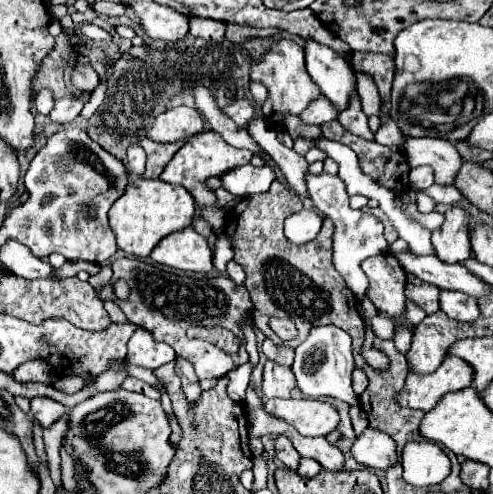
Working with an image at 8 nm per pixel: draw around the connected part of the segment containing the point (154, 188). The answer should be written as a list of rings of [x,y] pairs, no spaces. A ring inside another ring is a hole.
[[[136,179],[132,181],[124,195],[114,201],[108,219],[110,219],[110,229],[116,235],[118,249],[122,249],[126,255],[134,255],[140,259],[150,257],[152,249],[158,245],[160,239],[166,235],[184,229],[186,225],[192,225],[194,217],[194,197],[178,185],[164,183],[160,179]]]

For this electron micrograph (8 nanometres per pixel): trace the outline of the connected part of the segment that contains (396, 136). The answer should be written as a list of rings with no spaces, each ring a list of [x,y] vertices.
[[[386,115],[386,125],[380,125],[380,129],[376,133],[376,141],[390,149],[398,149],[398,145],[402,145],[402,133],[388,115]]]

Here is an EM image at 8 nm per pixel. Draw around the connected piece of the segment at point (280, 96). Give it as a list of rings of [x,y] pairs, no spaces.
[[[280,39],[272,43],[262,59],[252,63],[250,79],[260,81],[268,89],[268,99],[262,107],[262,113],[270,123],[282,123],[284,115],[300,115],[302,109],[310,105],[310,101],[320,97],[318,85],[314,85],[314,81],[310,81],[310,75],[306,73],[304,47],[292,39]]]

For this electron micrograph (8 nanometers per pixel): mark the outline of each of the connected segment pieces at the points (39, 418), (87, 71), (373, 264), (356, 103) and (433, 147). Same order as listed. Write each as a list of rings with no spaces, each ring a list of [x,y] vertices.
[[[36,397],[32,401],[32,419],[42,427],[50,427],[52,423],[56,423],[64,413],[66,413],[66,407],[62,403],[56,403],[52,399],[46,399],[46,397]]]
[[[76,63],[72,71],[72,85],[80,91],[94,91],[100,83],[98,73],[88,63]]]
[[[390,251],[380,253],[362,261],[362,271],[370,283],[366,297],[376,305],[376,309],[390,317],[402,315],[406,303],[406,273],[398,259]]]
[[[354,99],[352,105],[346,111],[342,111],[338,115],[338,121],[346,131],[350,131],[350,133],[354,133],[358,137],[370,139],[370,141],[374,140],[374,133],[368,127],[368,117],[360,109],[360,99]]]
[[[438,137],[408,139],[406,161],[410,161],[410,167],[430,165],[434,169],[436,185],[454,185],[458,169],[462,167],[462,157],[456,151],[456,145]]]

